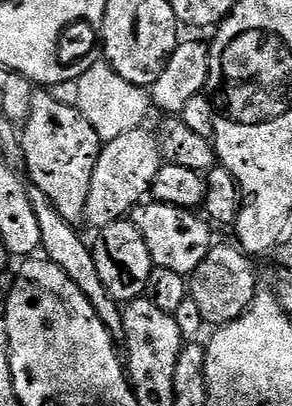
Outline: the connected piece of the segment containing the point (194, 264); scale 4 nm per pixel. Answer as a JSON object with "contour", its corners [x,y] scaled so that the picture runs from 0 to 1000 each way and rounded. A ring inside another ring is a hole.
{"contour":[[[524,493],[521,505],[507,502],[469,505],[445,527],[445,542],[473,559],[473,569],[486,569],[486,589],[500,589],[500,611],[514,616],[524,655],[596,667],[640,685],[719,628],[733,606],[729,557],[682,522],[654,515],[558,505],[541,493]]]}

